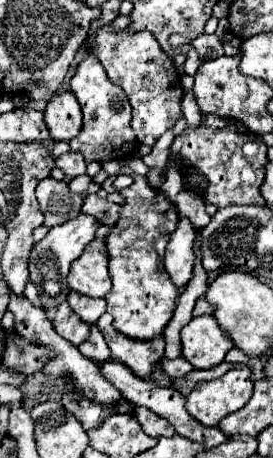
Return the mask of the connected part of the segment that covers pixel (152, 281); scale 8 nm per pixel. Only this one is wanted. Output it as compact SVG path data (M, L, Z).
M129 167L121 173L133 177L133 185L121 189L125 203L121 205L121 217L107 235L109 273L113 277L113 289L107 293L107 311L113 315L113 327L129 339L151 341L163 337L167 323L171 321L177 287L169 279L163 267L163 253L171 231L177 229L177 209L163 197L161 191L147 185L147 177L133 173Z

